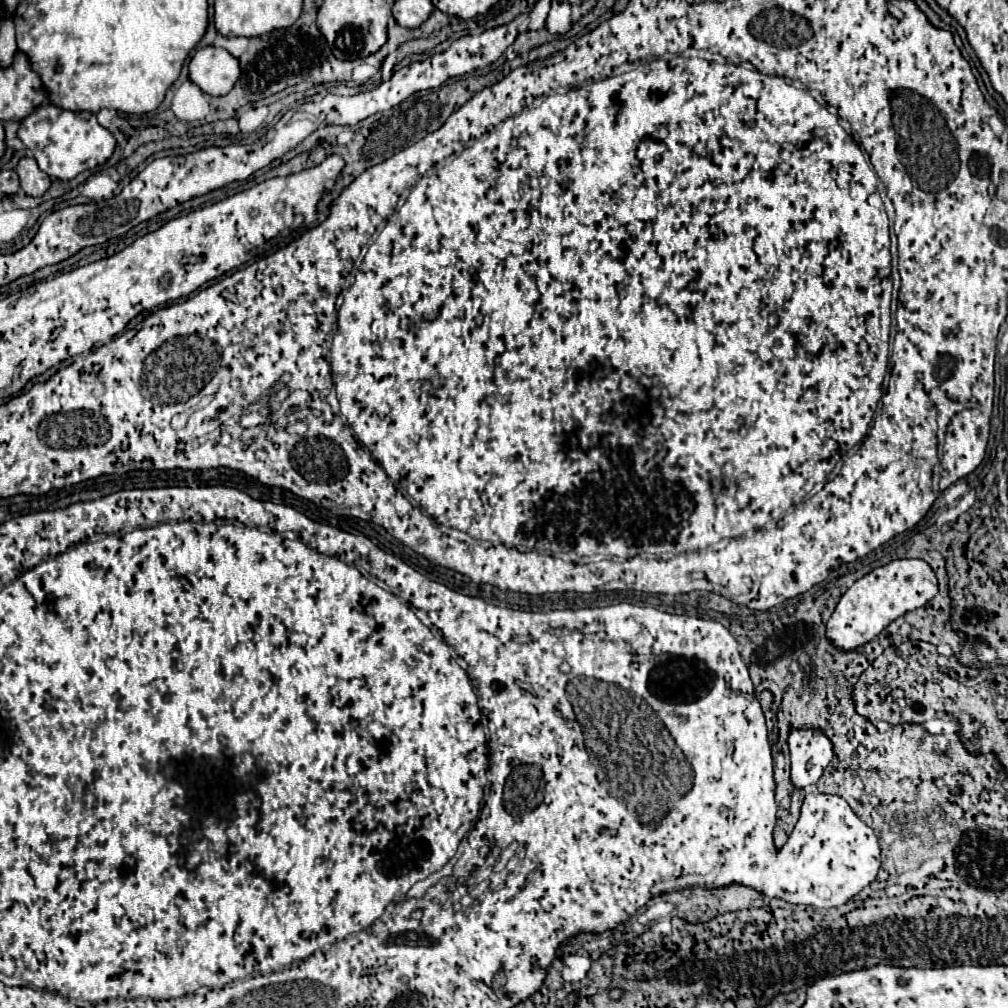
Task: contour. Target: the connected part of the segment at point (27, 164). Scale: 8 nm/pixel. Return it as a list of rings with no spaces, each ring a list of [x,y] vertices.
[[[23,157],[19,161],[19,165],[15,167],[15,171],[21,179],[21,189],[31,197],[41,197],[51,185],[49,175],[39,169],[39,165],[33,157]]]

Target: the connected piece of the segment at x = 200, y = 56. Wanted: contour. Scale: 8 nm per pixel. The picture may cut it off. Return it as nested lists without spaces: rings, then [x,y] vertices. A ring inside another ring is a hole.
[[[201,47],[189,61],[189,79],[207,95],[227,95],[239,73],[239,61],[223,47]]]

